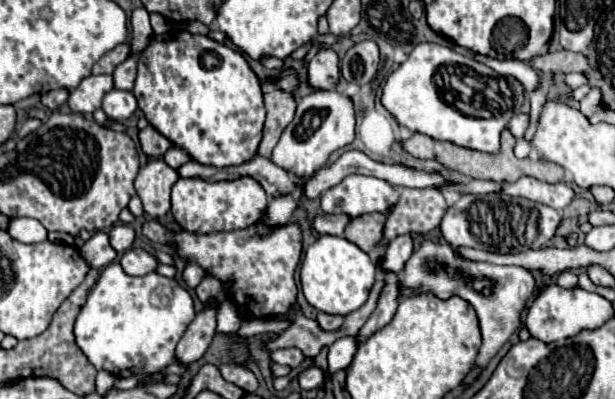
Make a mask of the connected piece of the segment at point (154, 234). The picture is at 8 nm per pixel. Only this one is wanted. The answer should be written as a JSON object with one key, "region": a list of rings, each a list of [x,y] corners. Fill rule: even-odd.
{"region":[[[146,221],[144,235],[150,241],[158,241],[158,243],[174,241],[182,257],[186,257],[190,263],[202,265],[208,273],[216,275],[220,281],[232,277],[234,285],[230,289],[230,297],[240,309],[240,315],[244,319],[276,317],[286,313],[288,307],[296,303],[294,271],[302,253],[302,233],[292,223],[276,229],[268,229],[262,223],[256,223],[252,227],[230,231],[230,233],[194,235],[188,231],[170,233],[158,221]]]}

